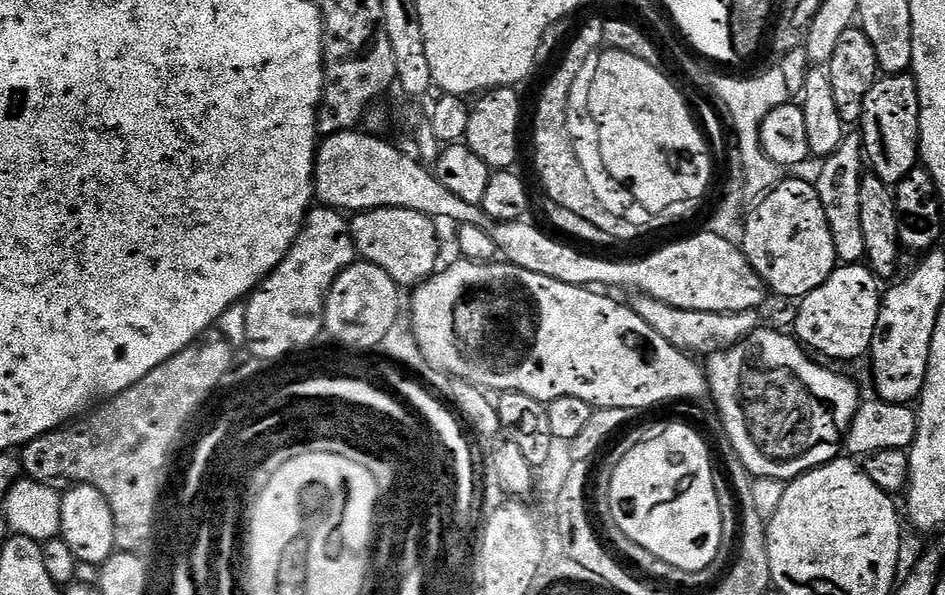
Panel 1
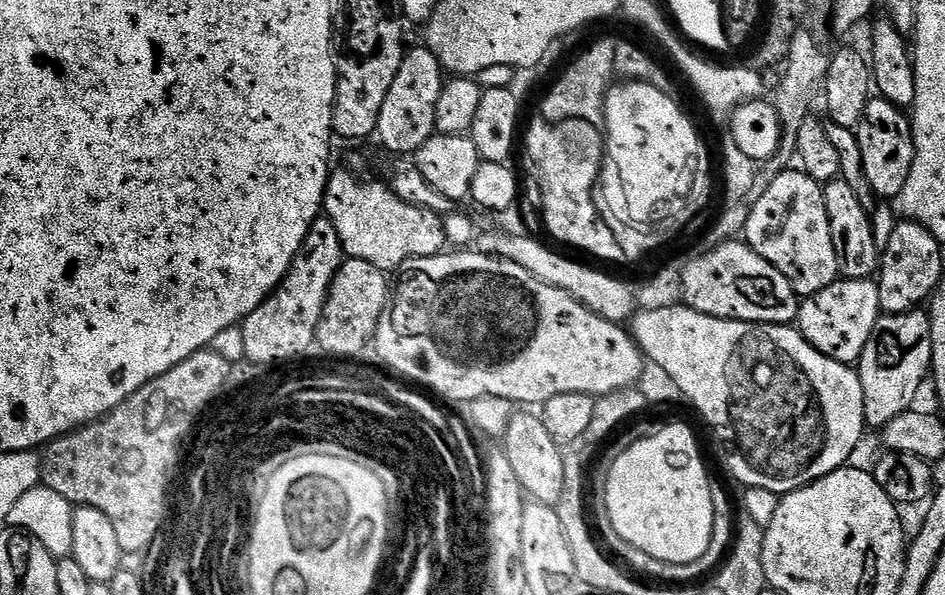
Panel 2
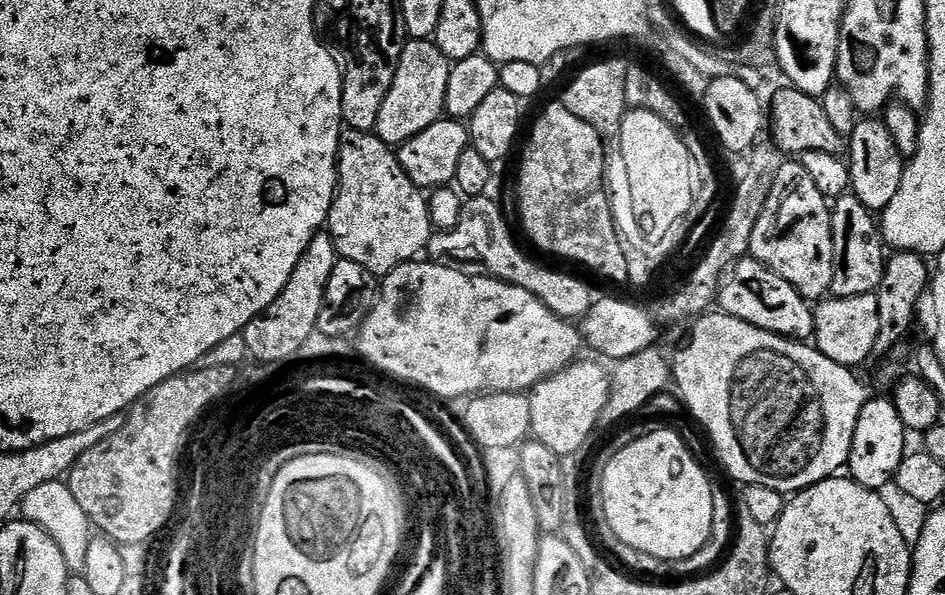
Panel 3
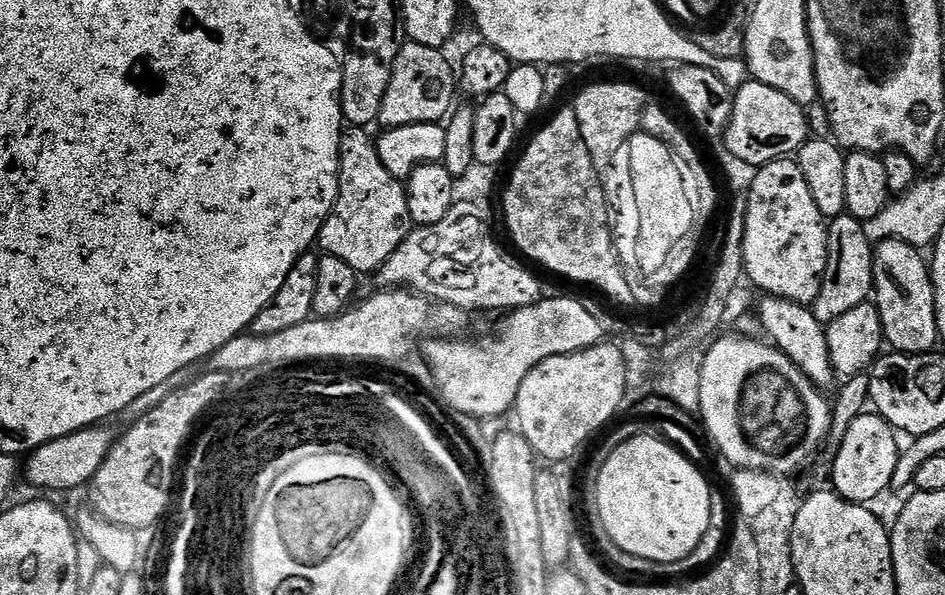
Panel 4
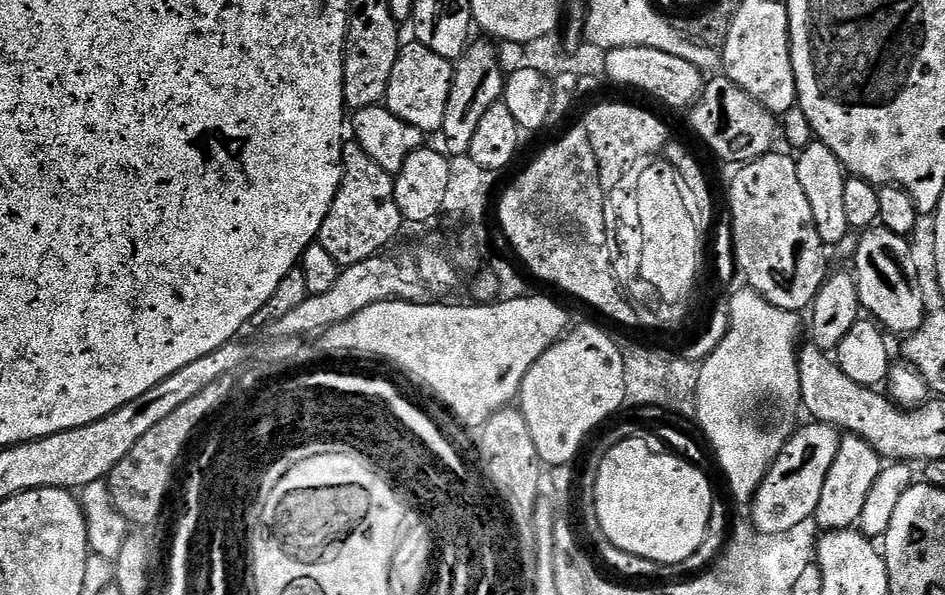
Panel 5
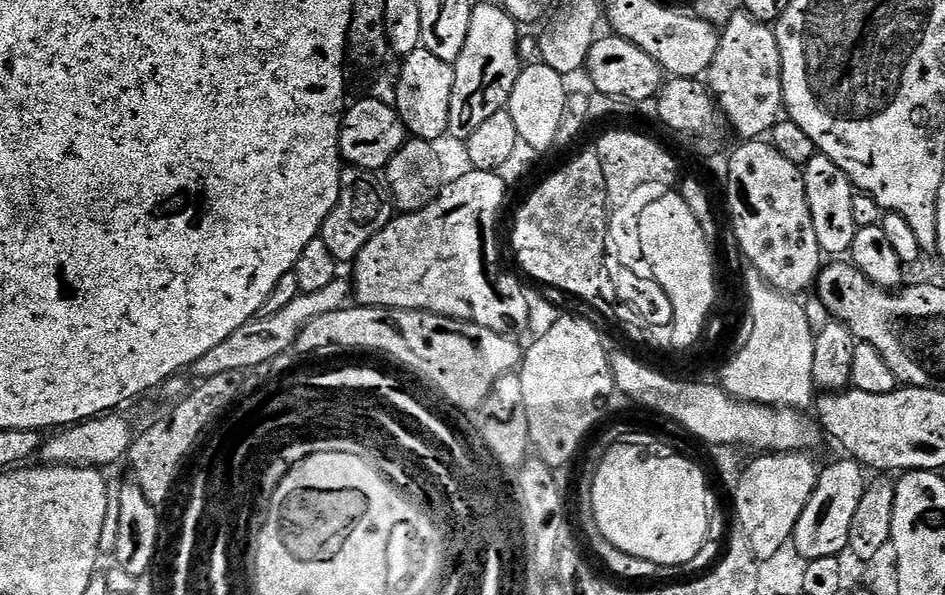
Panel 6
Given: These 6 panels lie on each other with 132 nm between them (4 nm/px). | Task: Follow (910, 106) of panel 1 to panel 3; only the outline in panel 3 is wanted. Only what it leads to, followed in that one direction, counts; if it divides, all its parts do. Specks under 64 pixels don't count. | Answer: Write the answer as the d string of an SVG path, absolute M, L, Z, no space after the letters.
M857 119L852 134L846 140L846 163L852 183L851 195L856 196L862 206L866 206L873 214L879 214L886 206L890 206L894 194L898 194L898 186L902 186L906 160L894 146L890 130L886 130L883 119Z

